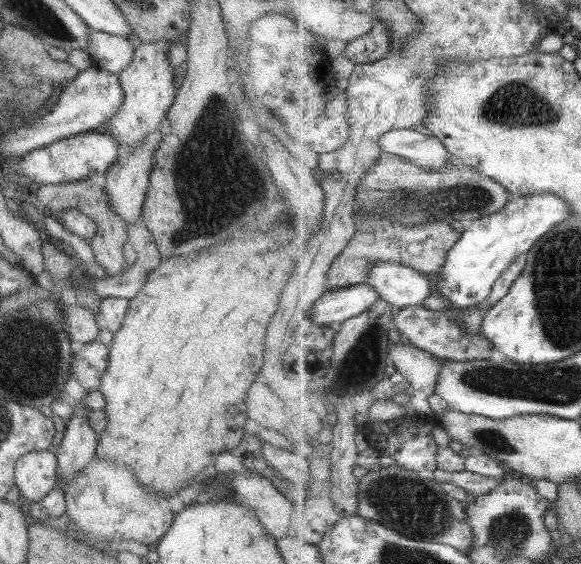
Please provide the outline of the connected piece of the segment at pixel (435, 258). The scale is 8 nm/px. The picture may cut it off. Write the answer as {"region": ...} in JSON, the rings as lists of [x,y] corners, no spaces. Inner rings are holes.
{"region":[[[356,213],[355,225],[358,228],[350,244],[346,246],[332,264],[328,273],[329,290],[342,290],[343,288],[368,282],[368,271],[376,263],[402,263],[415,269],[417,272],[428,273],[437,282],[442,275],[448,251],[460,241],[462,232],[454,230],[450,222],[432,221],[430,223],[406,226],[400,222],[392,222],[390,218],[378,216],[362,216]]]}

